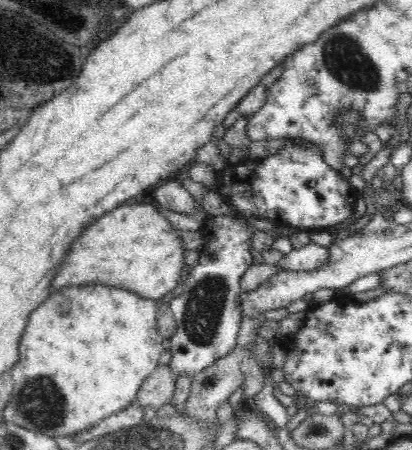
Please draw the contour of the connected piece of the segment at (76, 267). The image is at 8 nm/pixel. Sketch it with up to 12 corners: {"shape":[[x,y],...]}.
{"shape":[[119,205],[70,245],[52,291],[104,283],[160,300],[180,281],[177,230]]}

